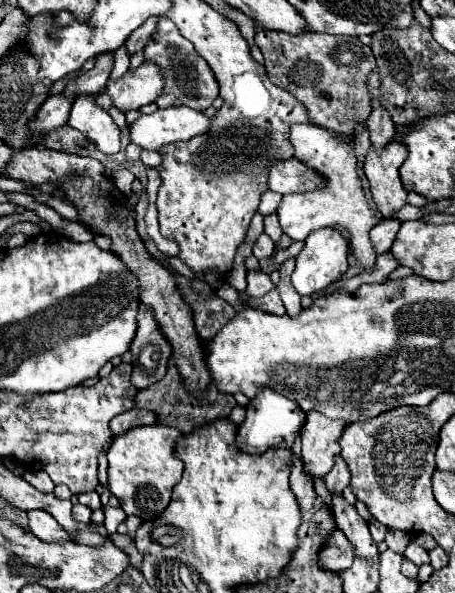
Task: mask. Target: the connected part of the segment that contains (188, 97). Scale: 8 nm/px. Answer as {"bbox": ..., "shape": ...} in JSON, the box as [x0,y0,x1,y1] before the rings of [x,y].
{"bbox":[144,17,219,111],"shape":[[[168,17],[158,21],[152,39],[144,47],[144,53],[146,53],[146,59],[154,61],[164,71],[164,77],[166,77],[164,93],[156,99],[156,105],[160,109],[166,109],[166,107],[172,107],[172,105],[186,105],[186,107],[192,107],[196,111],[204,111],[218,97],[219,85],[216,83],[216,77],[214,77],[212,69],[194,51],[192,43],[180,35],[178,27]]]}

